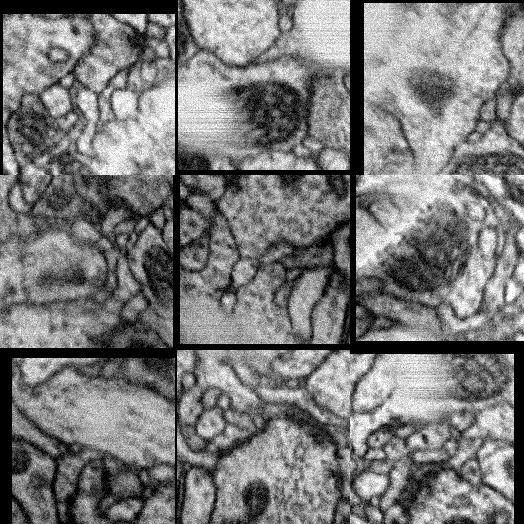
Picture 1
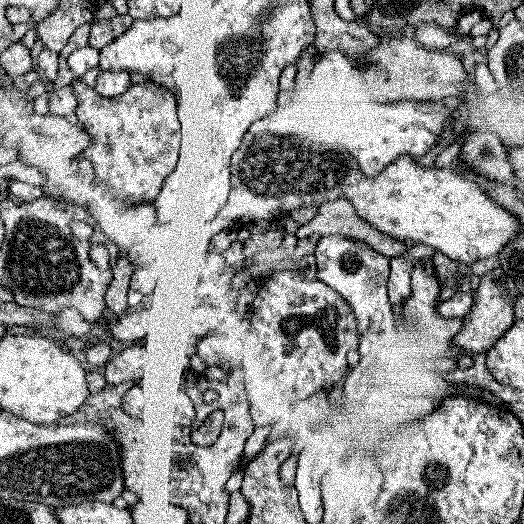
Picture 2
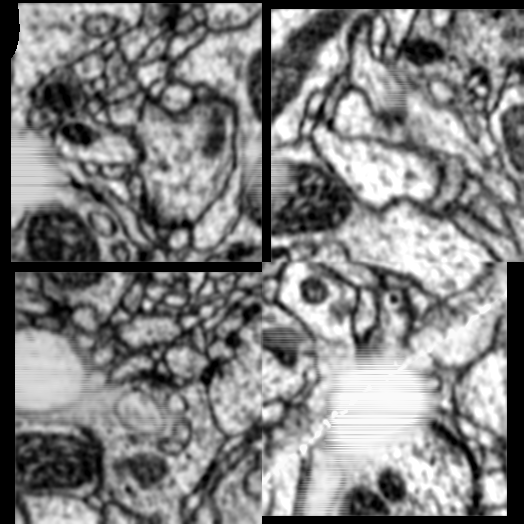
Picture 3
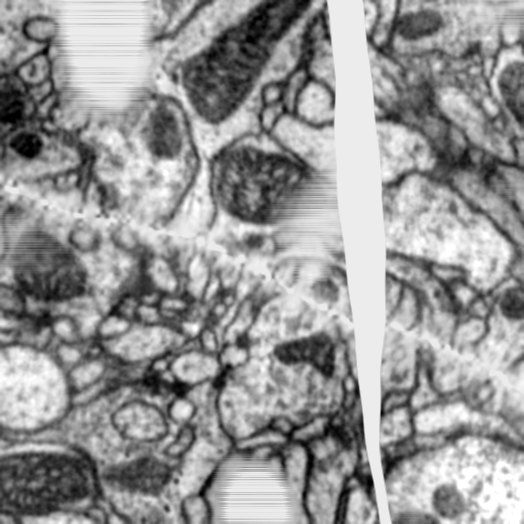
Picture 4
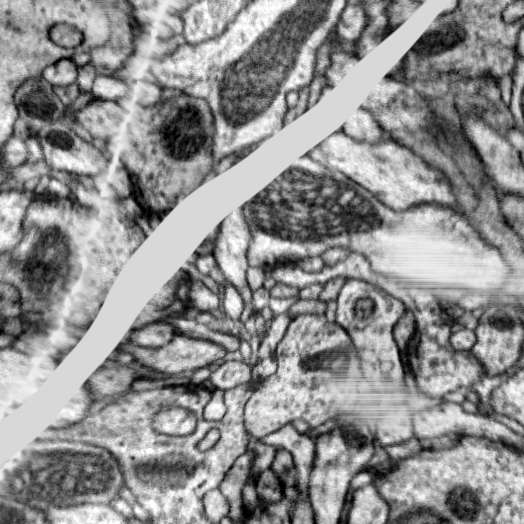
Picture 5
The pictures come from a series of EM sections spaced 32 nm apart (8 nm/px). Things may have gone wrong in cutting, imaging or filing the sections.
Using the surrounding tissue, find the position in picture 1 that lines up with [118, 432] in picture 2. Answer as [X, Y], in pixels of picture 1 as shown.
[301, 76]

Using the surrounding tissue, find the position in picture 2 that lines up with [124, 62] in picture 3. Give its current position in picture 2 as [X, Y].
[51, 51]

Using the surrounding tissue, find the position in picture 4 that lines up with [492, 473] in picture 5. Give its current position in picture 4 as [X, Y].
[479, 470]

